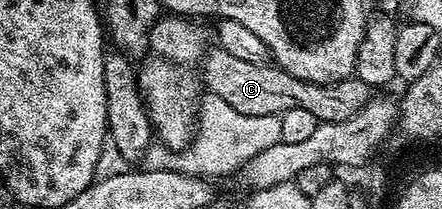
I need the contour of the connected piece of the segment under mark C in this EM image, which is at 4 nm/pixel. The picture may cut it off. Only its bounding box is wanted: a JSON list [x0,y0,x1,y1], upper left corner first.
[201,46,373,124]

